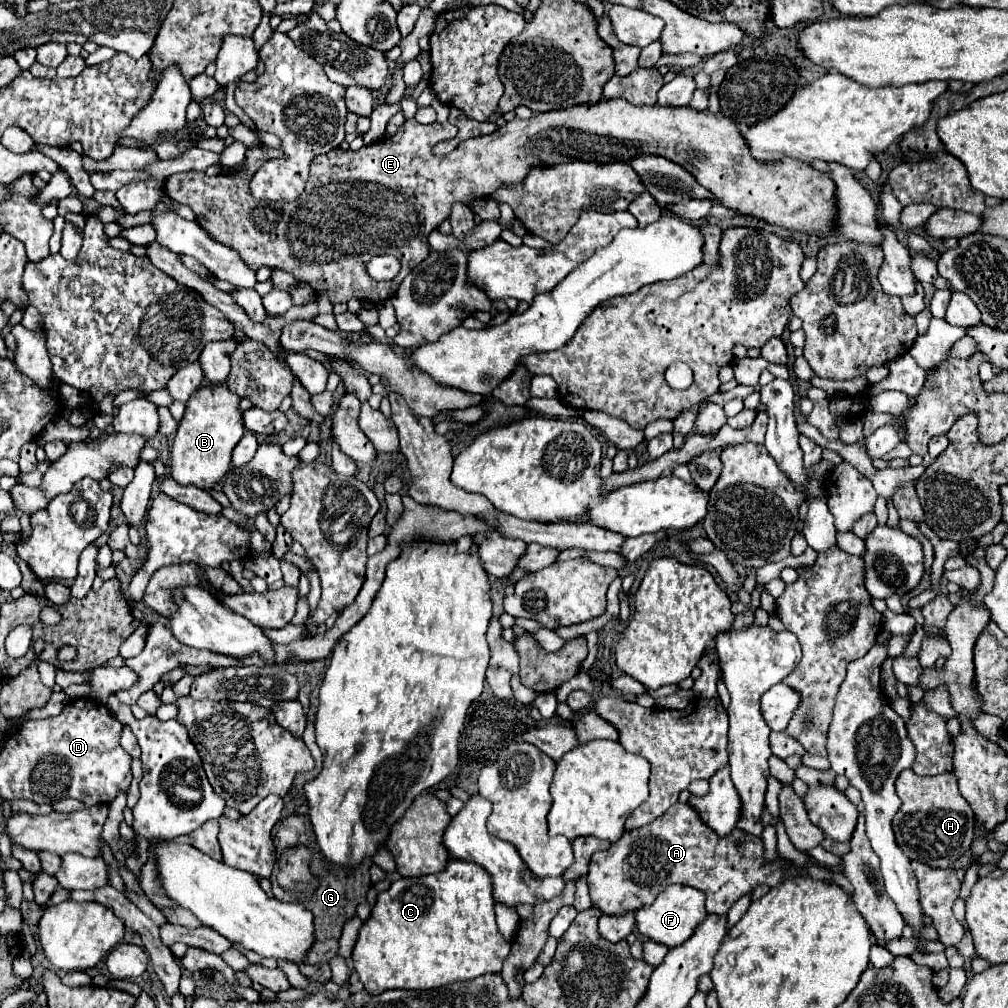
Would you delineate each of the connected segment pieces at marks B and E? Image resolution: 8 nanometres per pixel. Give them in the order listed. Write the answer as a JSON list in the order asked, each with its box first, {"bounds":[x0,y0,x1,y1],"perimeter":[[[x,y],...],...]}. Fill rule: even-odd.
[{"bounds":[171,383,245,489],"perimeter":[[[223,383],[203,385],[189,397],[171,445],[171,477],[177,483],[207,489],[231,469],[231,451],[245,433],[239,401],[241,397]]]},{"bounds":[165,97,837,303],"perimeter":[[[621,97],[601,99],[597,103],[583,103],[561,111],[535,113],[531,119],[525,121],[513,119],[491,135],[459,143],[459,147],[449,155],[433,153],[433,147],[439,141],[451,139],[455,135],[457,129],[449,121],[421,125],[415,119],[409,119],[399,127],[393,137],[383,137],[381,141],[361,147],[359,151],[333,149],[333,153],[325,153],[313,159],[305,191],[293,203],[263,203],[251,199],[249,181],[253,173],[257,171],[259,163],[277,157],[279,151],[267,145],[249,147],[245,153],[245,165],[239,173],[219,173],[215,177],[207,177],[201,171],[185,171],[171,175],[165,181],[165,193],[171,199],[189,205],[201,229],[205,229],[217,243],[235,249],[245,265],[249,265],[249,269],[257,271],[259,267],[269,267],[287,271],[299,283],[311,283],[311,289],[317,295],[327,295],[331,303],[349,299],[367,299],[373,303],[381,303],[385,299],[391,299],[403,277],[409,275],[409,269],[419,265],[429,255],[427,237],[433,229],[439,227],[441,221],[449,217],[449,205],[453,201],[465,201],[467,205],[477,197],[489,197],[489,193],[493,193],[497,185],[521,181],[521,175],[529,173],[533,165],[557,165],[569,161],[627,163],[639,155],[659,155],[687,169],[705,189],[715,195],[721,205],[741,215],[761,219],[787,231],[807,233],[815,237],[829,237],[837,229],[837,199],[835,183],[831,181],[831,177],[813,169],[809,163],[793,159],[781,161],[781,165],[761,165],[759,161],[753,161],[739,129],[723,113],[697,111],[693,107],[635,107]],[[375,255],[395,255],[401,261],[401,271],[393,281],[375,281],[367,275],[365,267]]]}]

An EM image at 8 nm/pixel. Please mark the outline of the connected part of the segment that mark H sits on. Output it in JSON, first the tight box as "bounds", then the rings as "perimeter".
{"bounds":[893,769,975,869],"perimeter":[[[905,769],[895,781],[895,789],[901,799],[901,809],[893,819],[893,831],[897,845],[909,859],[947,869],[965,851],[969,851],[975,839],[975,817],[969,803],[961,797],[953,773],[917,777],[911,769]]]}

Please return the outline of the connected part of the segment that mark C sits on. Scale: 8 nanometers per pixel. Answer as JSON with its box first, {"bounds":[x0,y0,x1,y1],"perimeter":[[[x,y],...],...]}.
{"bounds":[351,859,509,995],"perimeter":[[[449,859],[447,867],[437,875],[415,879],[397,879],[387,891],[377,895],[371,917],[359,929],[351,959],[353,967],[369,995],[387,989],[435,989],[445,983],[475,979],[485,973],[499,973],[509,955],[509,943],[499,933],[493,911],[493,883],[489,873],[475,863]]]}

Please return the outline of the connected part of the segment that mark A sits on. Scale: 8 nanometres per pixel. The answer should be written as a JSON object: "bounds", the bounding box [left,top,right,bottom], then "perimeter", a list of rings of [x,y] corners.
{"bounds":[587,803,799,915],"perimeter":[[[675,803],[657,821],[653,821],[637,831],[623,833],[621,841],[613,843],[607,851],[593,853],[591,863],[589,863],[587,883],[589,883],[589,895],[591,895],[593,905],[599,907],[601,913],[605,913],[605,915],[625,915],[629,911],[637,911],[637,909],[653,903],[655,897],[673,883],[691,885],[695,889],[701,889],[707,895],[707,913],[725,915],[733,907],[733,903],[741,895],[751,893],[753,887],[757,887],[761,883],[775,887],[783,879],[799,875],[799,869],[789,869],[789,871],[783,869],[781,861],[783,861],[783,857],[777,857],[773,863],[765,863],[761,839],[739,833],[739,829],[735,829],[729,837],[717,837],[711,829],[705,829],[705,825],[701,825],[701,819],[697,817],[697,813],[693,813],[693,809],[689,809],[687,803]]]}

